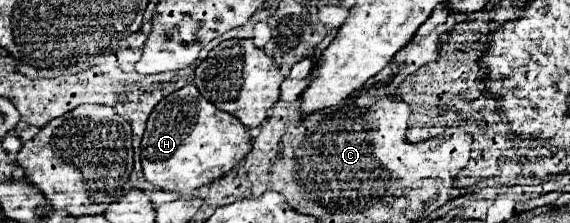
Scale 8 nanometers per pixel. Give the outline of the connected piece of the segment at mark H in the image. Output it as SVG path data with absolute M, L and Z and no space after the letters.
M191 83L159 101L149 115L141 141L141 163L149 183L163 191L189 195L193 189L231 171L249 151L251 135L241 121L211 105Z

